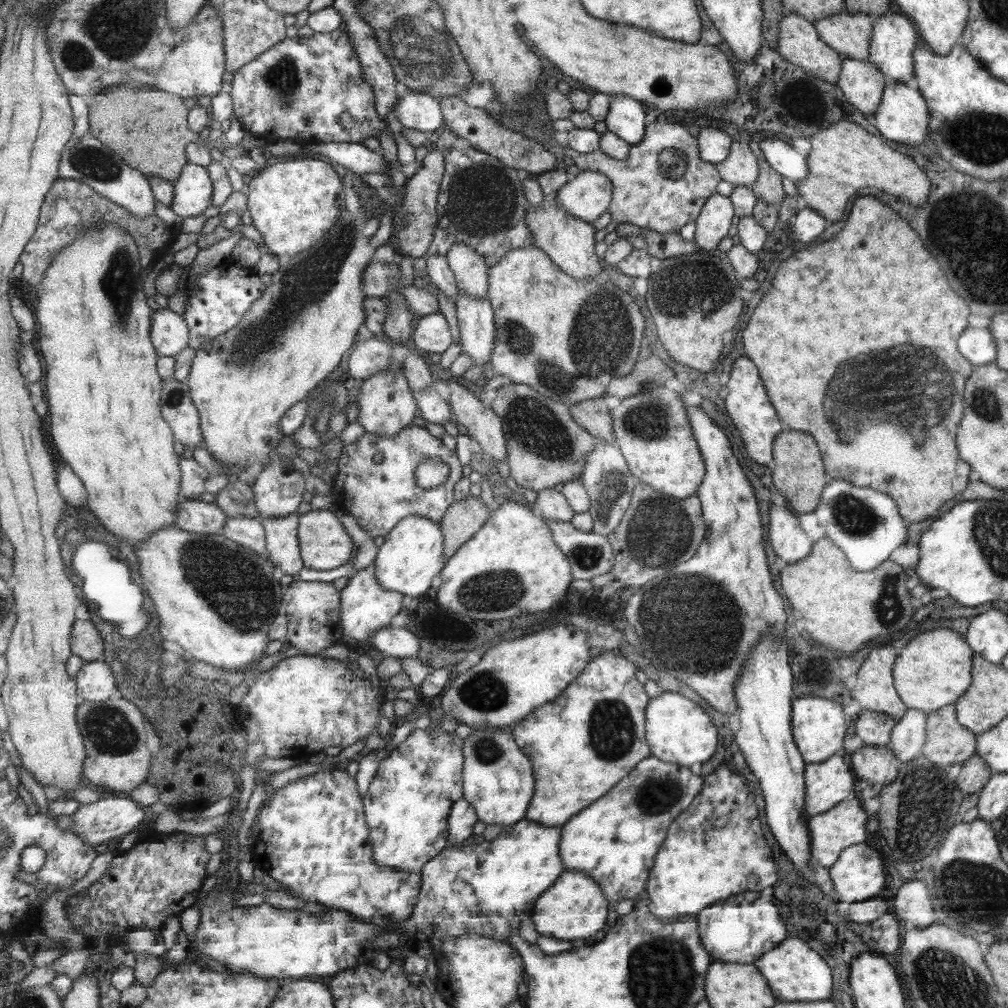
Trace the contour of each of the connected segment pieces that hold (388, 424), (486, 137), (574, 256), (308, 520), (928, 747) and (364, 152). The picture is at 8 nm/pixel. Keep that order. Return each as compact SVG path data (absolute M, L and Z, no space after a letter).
M401 369L373 375L358 382L359 389L355 398L357 405L355 422L363 428L365 433L391 437L400 433L407 427L407 424L411 423L411 418L415 416L416 400L413 400L413 396L411 396L411 387Z
M455 96L443 97L439 101L443 122L457 137L465 138L474 149L492 155L493 158L499 159L505 166L513 167L516 171L523 170L535 176L556 168L556 155L552 151L545 150L540 143L525 138L515 130L501 126L484 109L468 106Z
M552 195L544 196L542 203L536 207L528 206L525 212L525 223L531 230L534 246L544 251L566 275L579 280L598 276L607 268L601 267L601 258L594 253L596 241L593 239L595 230L592 225L563 210Z
M305 509L299 513L297 527L300 543L300 557L305 568L313 570L331 570L345 564L354 549L350 536L345 532L343 525L337 520L333 510Z
M947 705L941 709L926 713L925 740L920 750L921 755L928 758L931 762L937 763L937 766L941 766L943 769L948 764L967 761L975 752L976 735L956 721L954 705Z
M324 142L313 145L305 145L305 150L311 154L319 154L325 156L330 162L341 164L343 168L347 168L353 174L381 173L383 157L379 152L365 148L360 142Z

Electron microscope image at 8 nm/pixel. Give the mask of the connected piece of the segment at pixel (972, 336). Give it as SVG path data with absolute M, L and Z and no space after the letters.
M967 328L957 340L959 354L973 367L995 363L996 344L988 328Z

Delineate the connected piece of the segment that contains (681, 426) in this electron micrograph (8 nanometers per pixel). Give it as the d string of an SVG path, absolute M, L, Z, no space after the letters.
M664 385L654 386L621 399L610 410L610 417L614 442L636 481L675 498L684 499L695 494L698 489L695 486L700 486L704 478L704 457L693 440L691 424L687 422L688 414L679 400L679 393Z

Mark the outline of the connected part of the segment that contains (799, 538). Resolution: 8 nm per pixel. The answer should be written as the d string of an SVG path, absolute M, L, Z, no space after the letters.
M771 504L768 519L766 542L772 559L779 560L783 566L808 556L813 542L801 531L797 515L793 511Z

